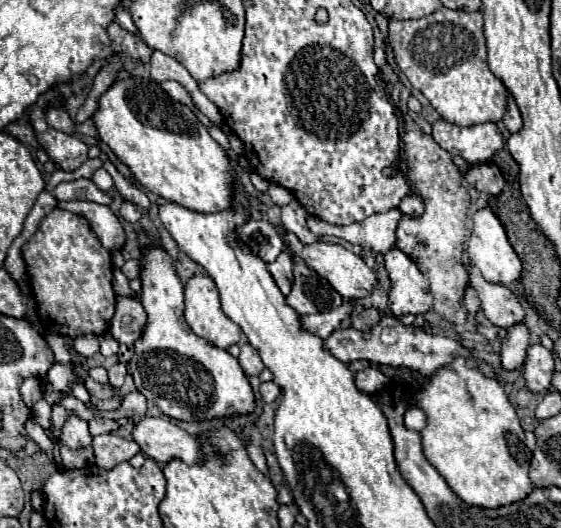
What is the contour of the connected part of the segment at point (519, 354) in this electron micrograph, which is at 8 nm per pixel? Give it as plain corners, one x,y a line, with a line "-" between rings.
525,323
513,325
507,331
507,337
503,339
503,347
501,347
501,365
503,365
503,369
505,371
519,369
525,361
527,347
529,347
529,331
527,331

